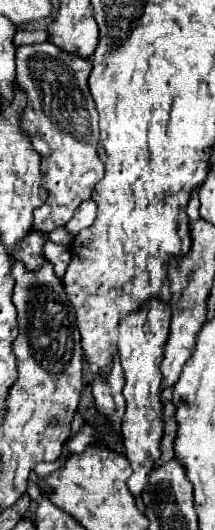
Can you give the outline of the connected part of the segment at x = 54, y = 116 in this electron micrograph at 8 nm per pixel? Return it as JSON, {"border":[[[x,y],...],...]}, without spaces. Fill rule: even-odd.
{"border":[[[52,43],[40,45],[20,45],[16,47],[16,83],[26,91],[28,105],[22,115],[22,127],[32,137],[36,151],[42,155],[42,171],[44,179],[42,185],[48,191],[48,199],[42,207],[34,211],[34,229],[48,233],[66,225],[72,219],[74,211],[80,207],[82,201],[88,201],[94,185],[104,177],[104,165],[98,159],[98,111],[94,107],[94,99],[88,89],[88,75],[90,75],[90,61],[68,55],[60,51]]]}

